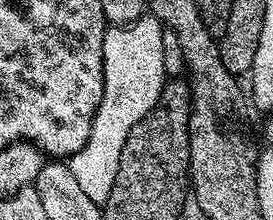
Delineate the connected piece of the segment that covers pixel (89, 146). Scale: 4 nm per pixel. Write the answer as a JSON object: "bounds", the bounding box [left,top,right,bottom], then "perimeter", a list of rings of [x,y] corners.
{"bounds":[69,16,168,204],"perimeter":[[[144,16],[127,26],[108,25],[103,33],[101,104],[93,116],[89,140],[69,159],[73,176],[77,176],[77,184],[81,184],[89,200],[102,204],[109,192],[113,192],[113,180],[117,180],[117,168],[121,164],[121,148],[125,148],[125,139],[161,96],[163,83],[168,77],[161,44],[164,29],[163,23],[153,16]]]}

